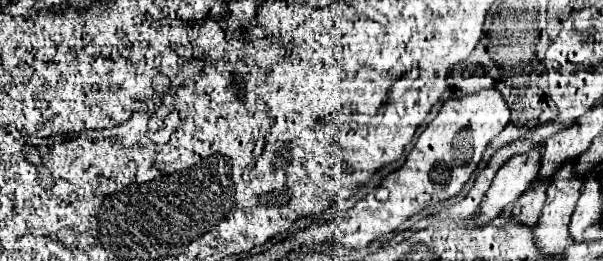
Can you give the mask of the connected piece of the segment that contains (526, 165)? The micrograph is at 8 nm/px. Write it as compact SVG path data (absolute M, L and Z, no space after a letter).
M534 149L534 157L530 161L526 159L526 155L514 157L498 169L492 187L486 191L486 199L480 203L476 217L478 227L484 227L484 223L490 223L498 215L502 215L502 211L508 209L536 179L540 167L538 149Z

